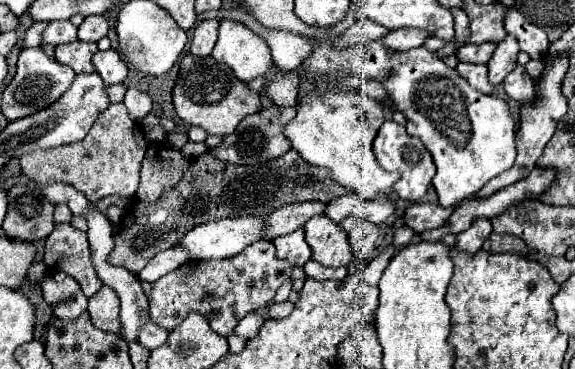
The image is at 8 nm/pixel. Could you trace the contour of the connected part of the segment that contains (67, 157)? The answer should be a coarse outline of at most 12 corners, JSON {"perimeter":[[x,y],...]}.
{"perimeter":[[125,104],[73,144],[35,150],[31,180],[65,182],[89,202],[133,198],[147,140]]}

